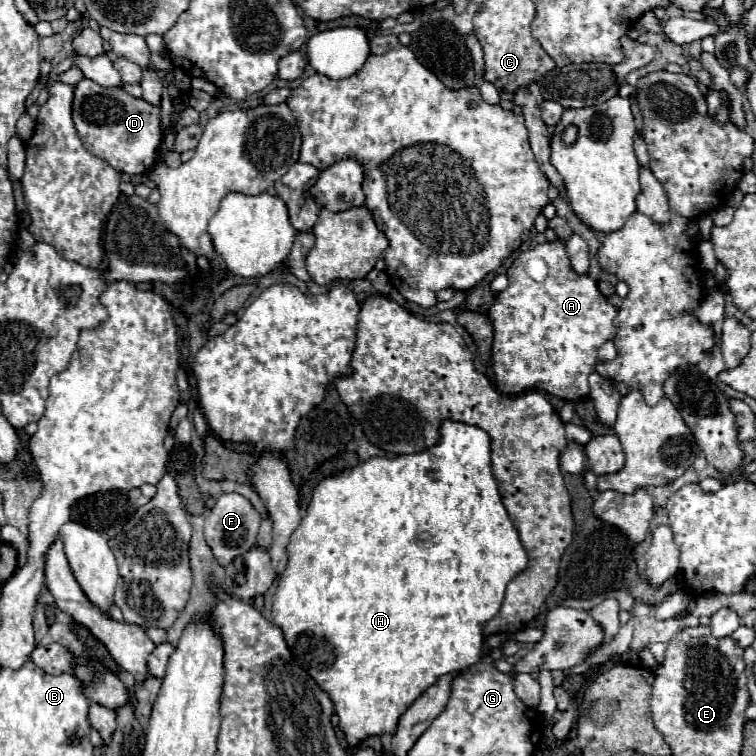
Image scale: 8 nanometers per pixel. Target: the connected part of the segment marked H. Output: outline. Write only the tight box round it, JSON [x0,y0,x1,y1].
[271,420,527,746]

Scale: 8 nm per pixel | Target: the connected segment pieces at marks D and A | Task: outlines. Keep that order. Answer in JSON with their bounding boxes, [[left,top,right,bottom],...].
[[73,78,161,176],[487,240,617,400]]

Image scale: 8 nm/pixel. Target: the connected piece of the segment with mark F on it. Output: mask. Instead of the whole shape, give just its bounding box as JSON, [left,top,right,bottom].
[205,492,261,566]

